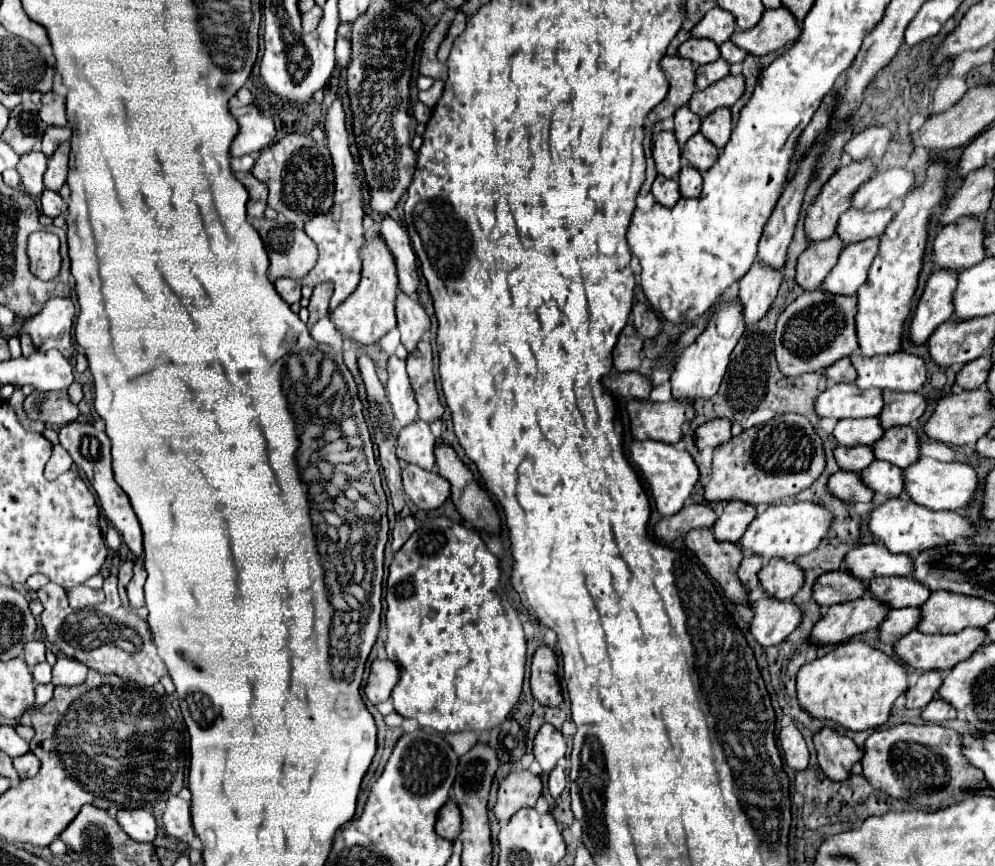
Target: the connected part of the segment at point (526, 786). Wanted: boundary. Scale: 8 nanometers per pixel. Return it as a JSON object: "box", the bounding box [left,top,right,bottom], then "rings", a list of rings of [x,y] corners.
{"box":[493,771,541,823],"rings":[[[515,771],[501,781],[493,813],[499,823],[507,823],[515,811],[523,807],[535,807],[539,795],[541,779],[529,771]]]}

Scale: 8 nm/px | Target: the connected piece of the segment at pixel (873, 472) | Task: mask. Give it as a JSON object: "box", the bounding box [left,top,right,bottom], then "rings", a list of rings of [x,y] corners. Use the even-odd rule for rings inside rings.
{"box":[861,461,903,497],"rings":[[[873,461],[865,471],[861,471],[861,481],[871,487],[873,493],[883,497],[899,497],[903,491],[903,471],[887,461]]]}

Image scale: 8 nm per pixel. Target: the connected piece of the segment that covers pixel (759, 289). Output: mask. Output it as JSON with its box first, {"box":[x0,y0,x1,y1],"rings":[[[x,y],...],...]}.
{"box":[739,263,781,325],"rings":[[[753,263],[753,267],[739,279],[739,305],[743,307],[745,325],[753,325],[765,317],[769,311],[777,289],[781,285],[781,273],[765,267],[761,263]]]}

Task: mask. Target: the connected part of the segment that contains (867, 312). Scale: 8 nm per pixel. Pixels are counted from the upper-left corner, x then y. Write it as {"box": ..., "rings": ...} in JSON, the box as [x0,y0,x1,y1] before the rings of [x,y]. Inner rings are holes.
{"box":[857,163,947,355],"rings":[[[933,163],[927,169],[927,181],[905,197],[903,209],[893,217],[885,235],[881,235],[877,257],[871,263],[867,281],[857,291],[857,339],[861,355],[885,355],[901,349],[903,323],[911,311],[911,299],[917,289],[917,275],[927,243],[927,219],[941,203],[947,173],[945,167]]]}

